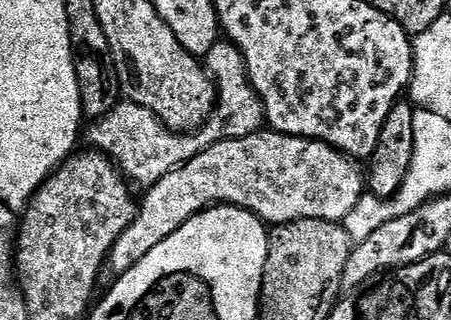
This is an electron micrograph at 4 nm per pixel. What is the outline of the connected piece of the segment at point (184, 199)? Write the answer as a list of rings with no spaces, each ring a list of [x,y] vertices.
[[[271,128],[262,129],[257,134],[251,134],[250,136],[242,136],[238,140],[222,140],[218,144],[198,152],[198,156],[194,156],[189,162],[178,167],[177,170],[171,170],[166,176],[162,176],[162,180],[158,180],[158,184],[147,187],[145,194],[148,195],[144,199],[142,197],[139,199],[138,209],[130,228],[126,228],[126,232],[122,232],[122,236],[118,236],[114,248],[108,253],[107,273],[112,273],[112,276],[124,274],[131,266],[138,264],[138,260],[142,260],[142,256],[148,255],[153,248],[158,248],[158,244],[162,244],[162,240],[166,240],[166,236],[174,236],[174,232],[178,232],[178,228],[182,228],[182,224],[186,224],[186,220],[198,216],[210,206],[237,206],[250,211],[254,216],[258,216],[261,222],[272,226],[281,226],[294,220],[330,220],[331,222],[343,223],[346,215],[354,208],[354,204],[358,204],[358,200],[366,192],[365,175],[362,173],[361,167],[359,170],[356,166],[359,165],[348,155],[332,146],[327,146],[325,142],[315,142],[313,138],[295,138],[289,134],[278,134]]]

